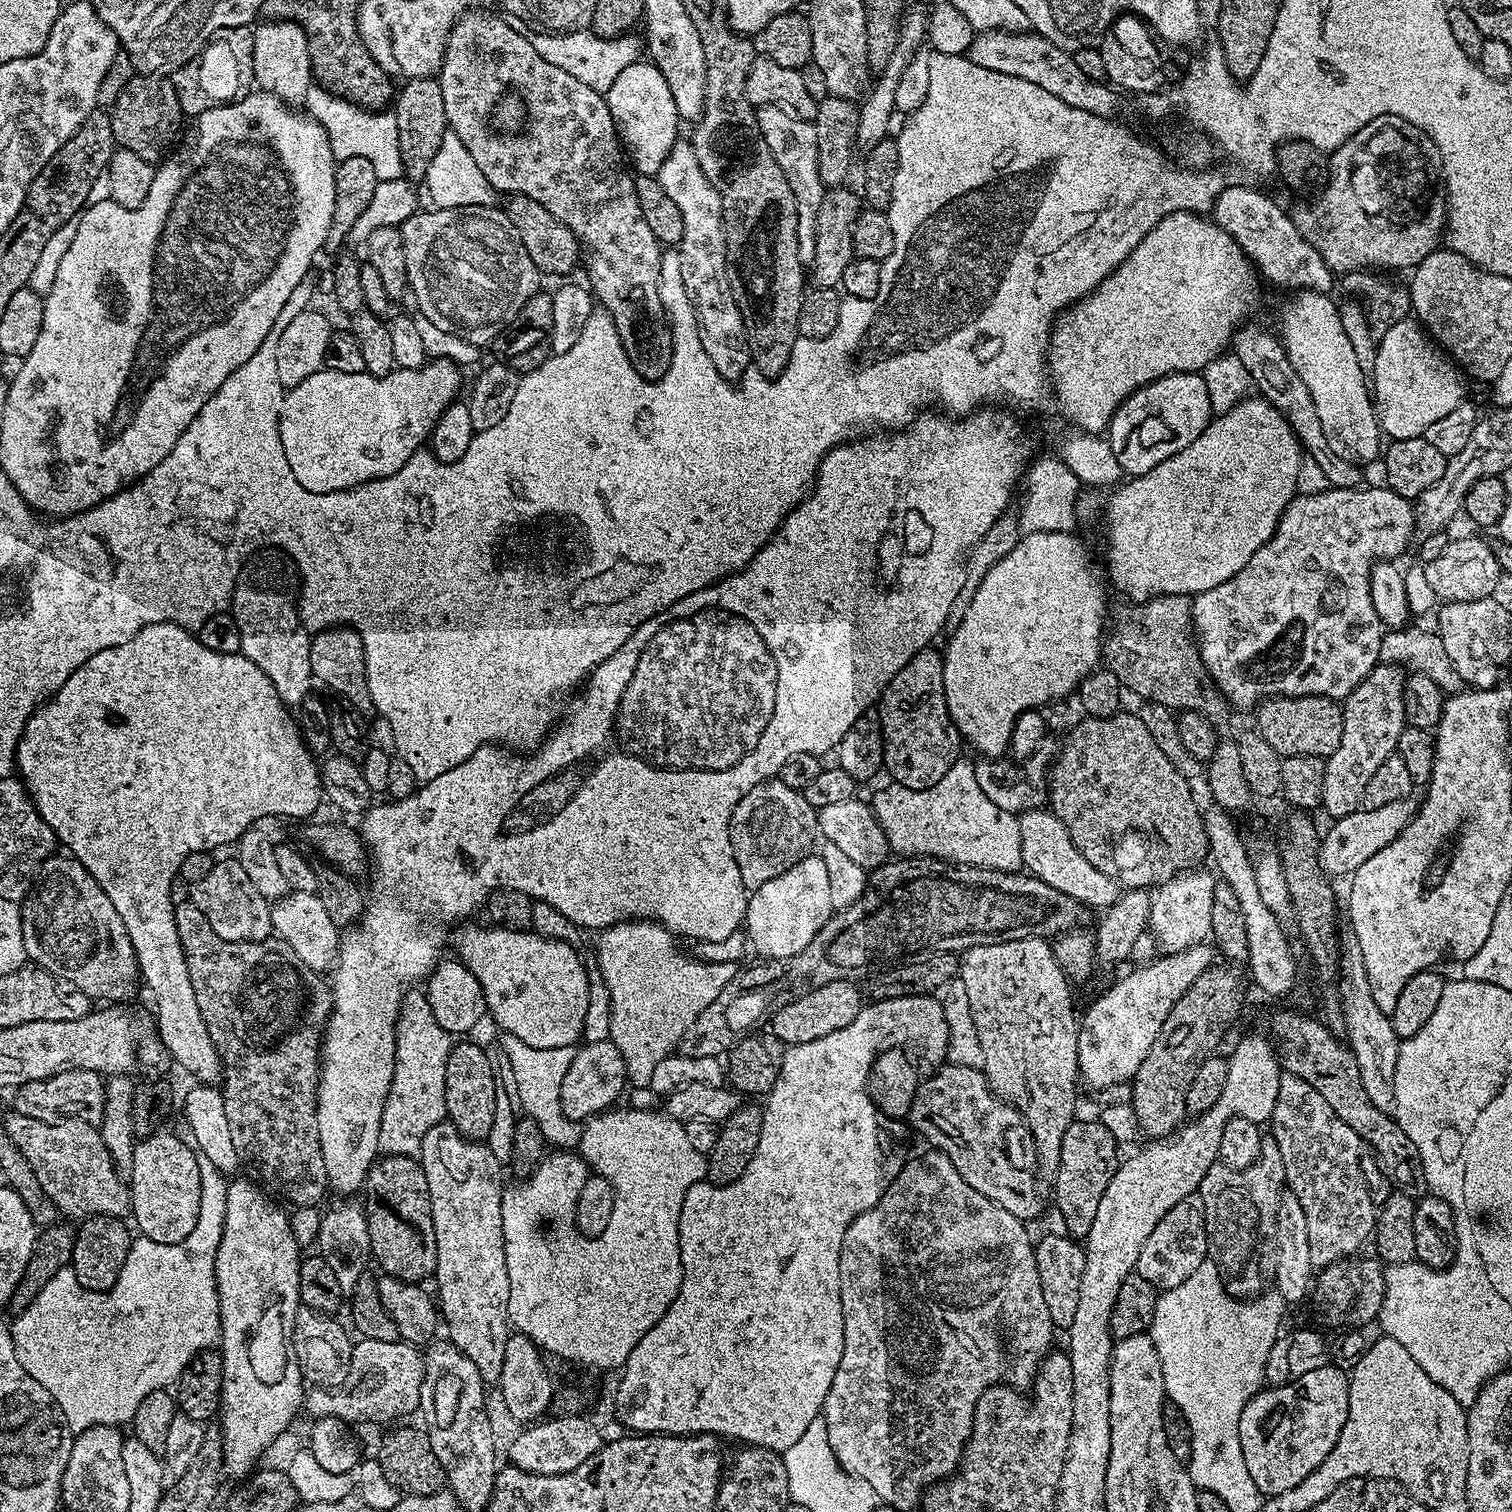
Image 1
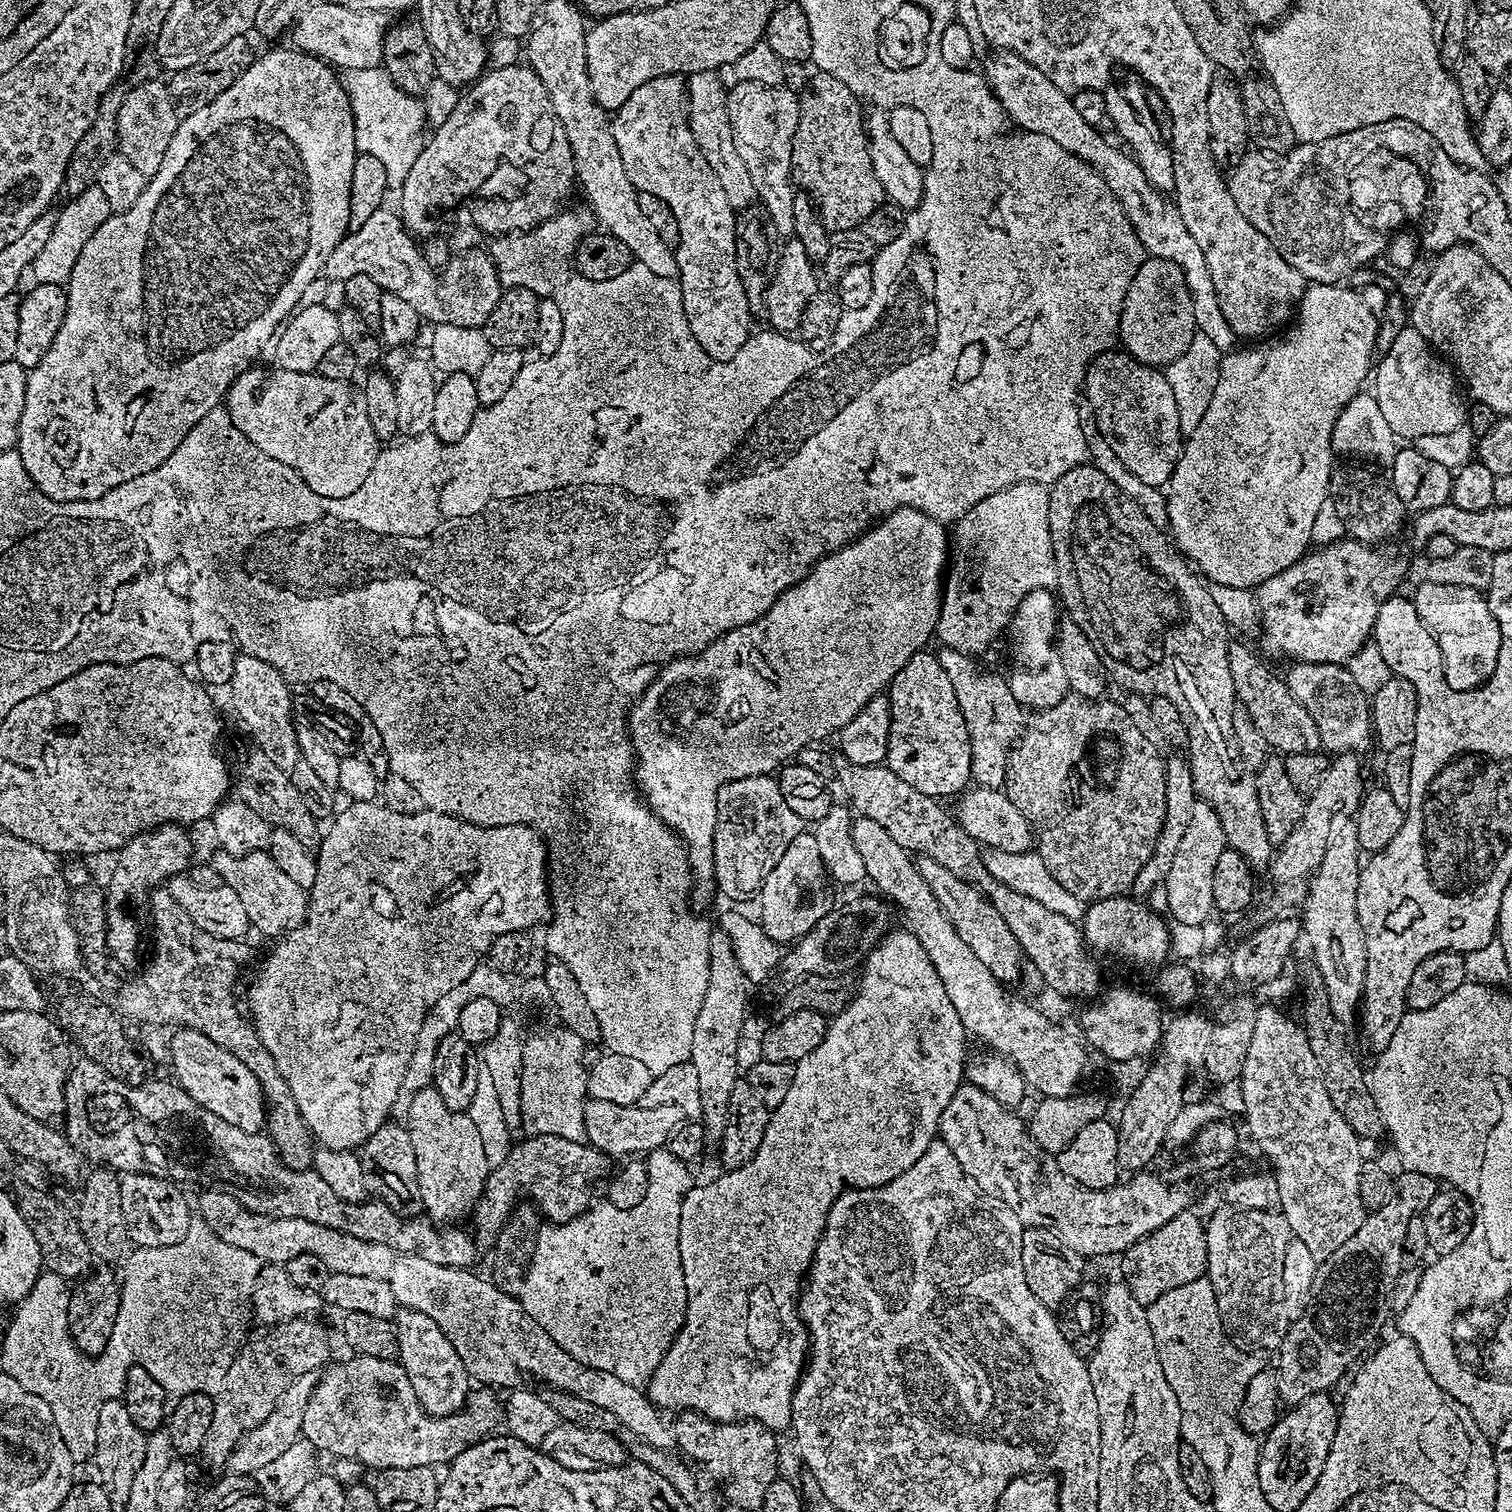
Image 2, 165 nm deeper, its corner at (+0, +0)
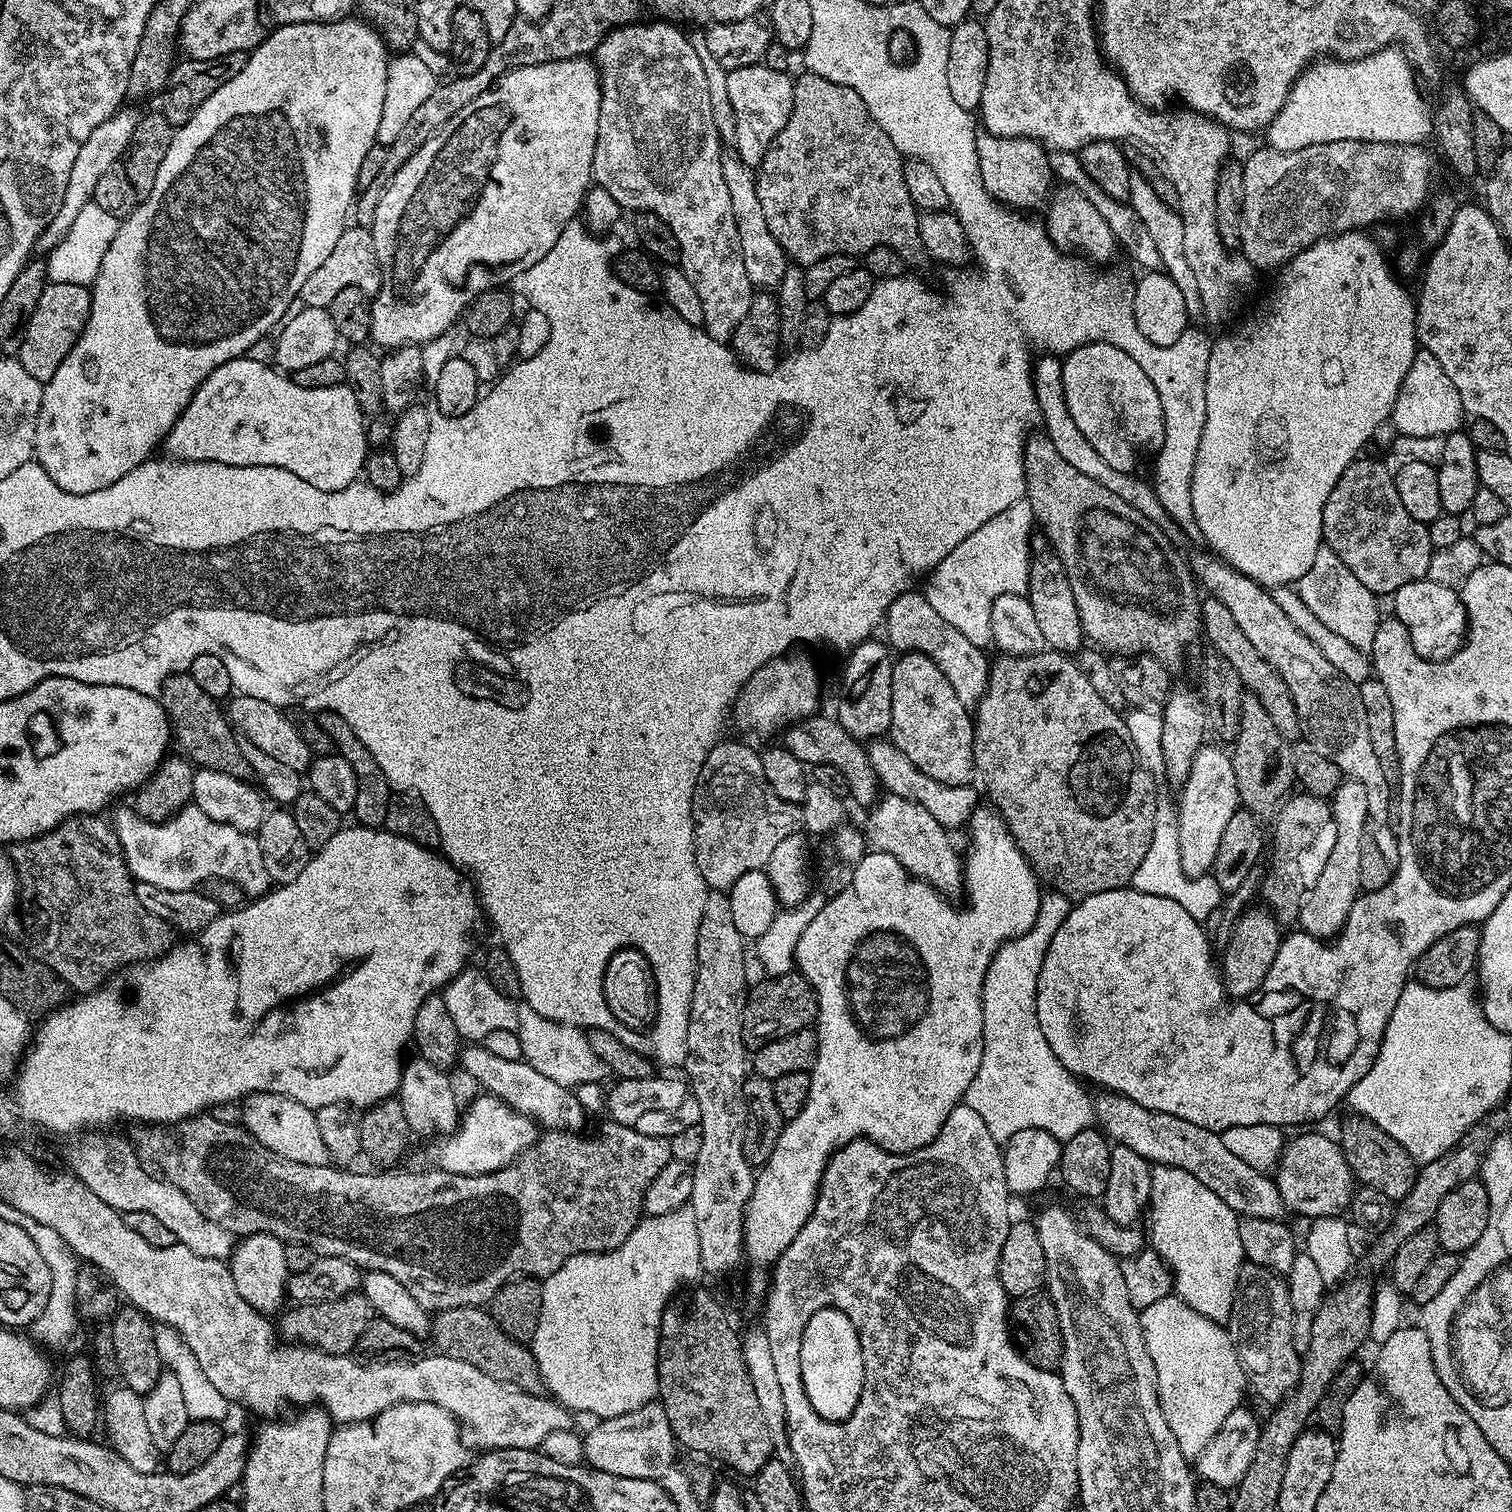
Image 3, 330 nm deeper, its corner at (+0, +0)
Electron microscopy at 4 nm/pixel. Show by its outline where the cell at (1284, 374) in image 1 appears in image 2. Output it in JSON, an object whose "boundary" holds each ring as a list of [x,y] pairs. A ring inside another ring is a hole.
{"boundary":[[[996,50],[991,54],[993,56],[988,64],[986,79],[1007,112],[1009,121],[1017,129],[1054,138],[1058,146],[1070,150],[1099,172],[1106,186],[1110,186],[1118,198],[1126,218],[1130,218],[1130,226],[1134,226],[1134,234],[1138,234],[1145,253],[1158,260],[1174,262],[1183,270],[1194,306],[1196,331],[1206,334],[1206,338],[1210,338],[1210,342],[1214,342],[1214,346],[1221,350],[1231,349],[1237,343],[1237,334],[1230,322],[1226,322],[1226,314],[1222,314],[1220,299],[1214,290],[1214,278],[1210,278],[1210,266],[1206,266],[1206,257],[1196,239],[1190,238],[1190,230],[1186,230],[1186,222],[1182,222],[1182,214],[1178,214],[1175,199],[1159,192],[1146,178],[1146,174],[1142,174],[1142,166],[1138,166],[1136,159],[1123,147],[1115,148],[1108,138],[1094,130],[1094,126],[1090,126],[1090,122],[1086,122],[1086,118],[1074,110],[1071,95],[1063,92],[1049,73],[1038,70],[1038,66],[1026,62],[1017,52]]]}

